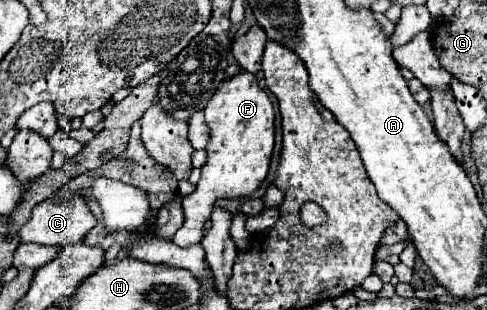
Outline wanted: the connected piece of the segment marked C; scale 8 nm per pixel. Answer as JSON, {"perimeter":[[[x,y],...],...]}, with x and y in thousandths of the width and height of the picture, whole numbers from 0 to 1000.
{"perimeter":[[[152,629],[152,642],[136,635],[136,642],[119,642],[119,655],[107,655],[107,648],[111,642],[94,642],[66,674],[62,713],[41,739],[45,784],[136,797],[136,790],[152,790],[152,784],[168,777],[177,765],[177,752],[197,726],[197,700],[189,694],[189,681],[181,674],[181,661],[168,635]]]}

